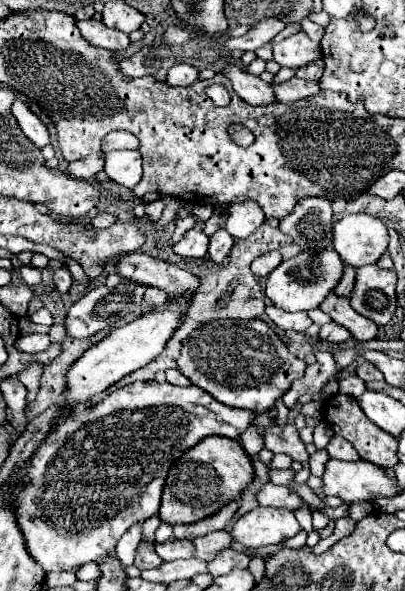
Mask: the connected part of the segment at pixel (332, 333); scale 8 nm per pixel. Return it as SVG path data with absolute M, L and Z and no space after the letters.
M329 322L329 324L321 326L319 336L321 336L323 340L329 340L329 342L339 342L339 344L343 344L343 342L347 342L347 340L351 338L349 330L347 330L347 328L343 328L343 326L339 326L339 324L335 324L335 322Z

